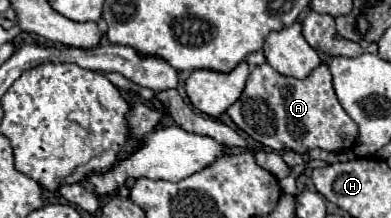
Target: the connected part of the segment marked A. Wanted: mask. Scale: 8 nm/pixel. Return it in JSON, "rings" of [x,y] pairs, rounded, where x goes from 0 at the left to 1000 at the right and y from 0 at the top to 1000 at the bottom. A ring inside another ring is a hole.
{"rings":[[[831,280],[816,307],[806,307],[790,335],[790,353],[780,353],[780,362],[729,353],[729,344],[708,335],[688,289],[657,298],[637,335],[637,362],[632,362],[632,390],[627,390],[616,445],[581,500],[581,528],[637,628],[673,656],[678,674],[693,674],[698,693],[744,683],[760,702],[785,702],[806,674],[836,683],[836,693],[877,693],[877,683],[898,683],[908,665],[908,638],[913,638],[913,573],[867,482],[862,436],[852,417],[852,381],[847,381],[847,326],[841,326],[841,298]]]}

